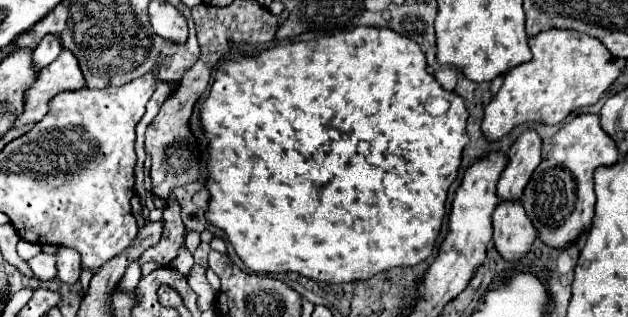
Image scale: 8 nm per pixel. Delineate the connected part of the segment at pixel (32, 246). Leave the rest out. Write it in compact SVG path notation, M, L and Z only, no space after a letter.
M24 239L18 241L18 255L20 255L24 261L28 261L32 255L38 255L40 251L42 251L42 247L36 245L36 243L28 243L28 241L24 241Z

